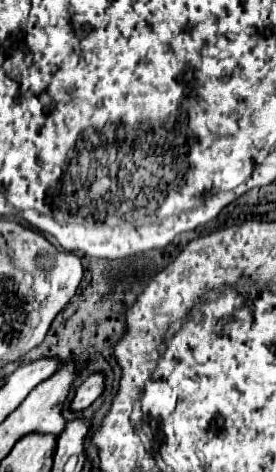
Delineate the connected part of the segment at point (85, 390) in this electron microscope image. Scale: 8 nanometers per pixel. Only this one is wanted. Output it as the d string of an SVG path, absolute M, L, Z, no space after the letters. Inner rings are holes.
M91 374L89 378L85 378L79 384L77 394L69 404L69 410L73 410L73 412L85 410L101 392L103 392L103 374Z

